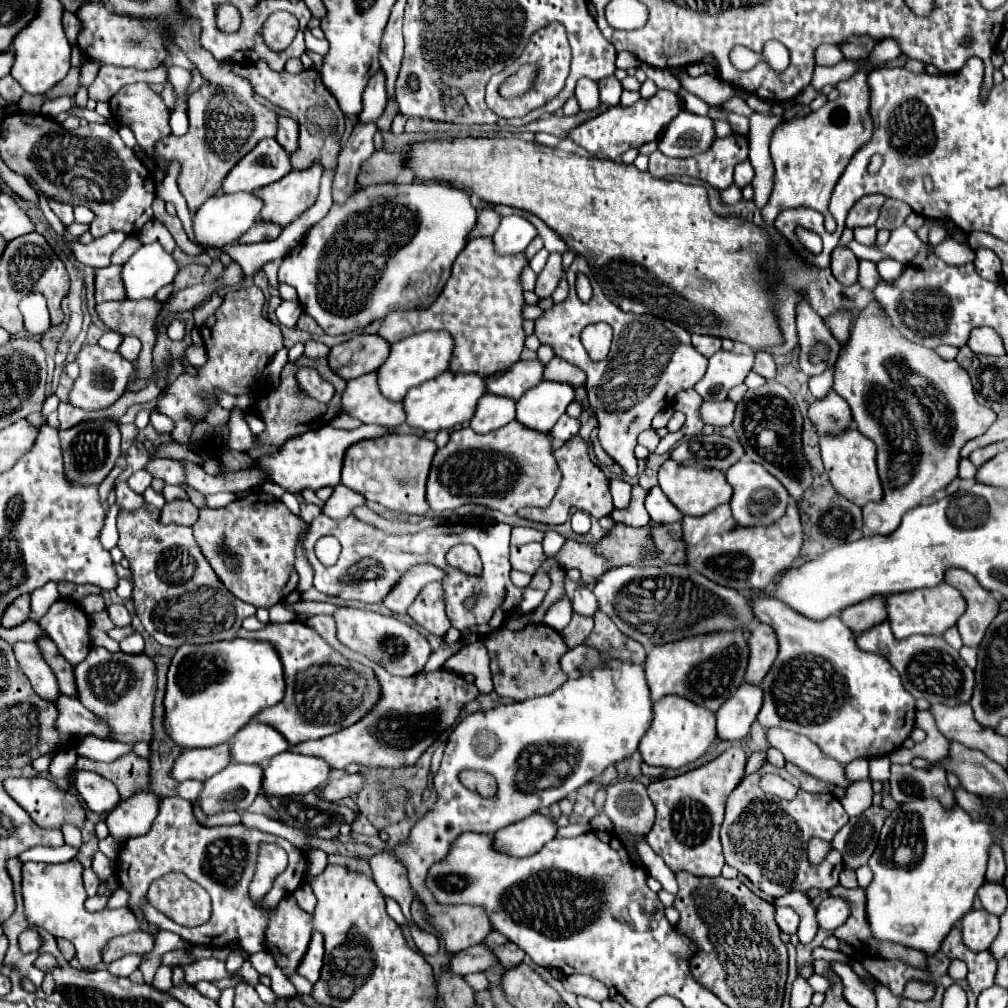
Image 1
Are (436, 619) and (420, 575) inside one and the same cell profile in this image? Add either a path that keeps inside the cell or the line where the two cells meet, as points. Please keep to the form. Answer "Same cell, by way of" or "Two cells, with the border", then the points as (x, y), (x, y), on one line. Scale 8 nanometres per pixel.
Two cells, with the border (407, 615), (407, 610), (419, 595), (419, 592), (427, 584), (440, 581)

